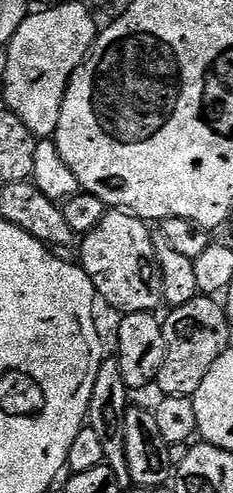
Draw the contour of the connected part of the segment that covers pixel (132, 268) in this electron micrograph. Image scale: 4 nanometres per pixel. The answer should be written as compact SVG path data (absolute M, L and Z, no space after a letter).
M109 209L102 220L98 220L98 228L79 239L79 266L86 276L90 276L99 301L120 310L121 315L138 312L151 314L161 309L164 300L162 272L158 268L152 235L153 231L144 219L135 218L126 210Z

